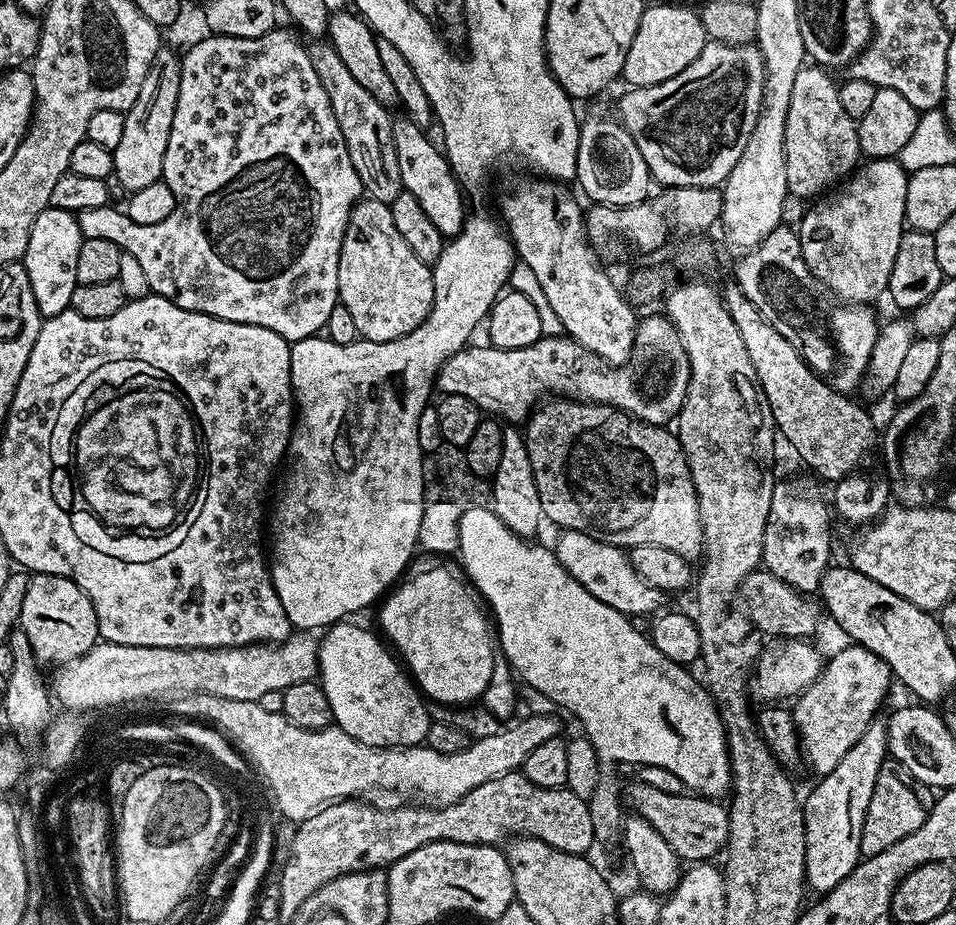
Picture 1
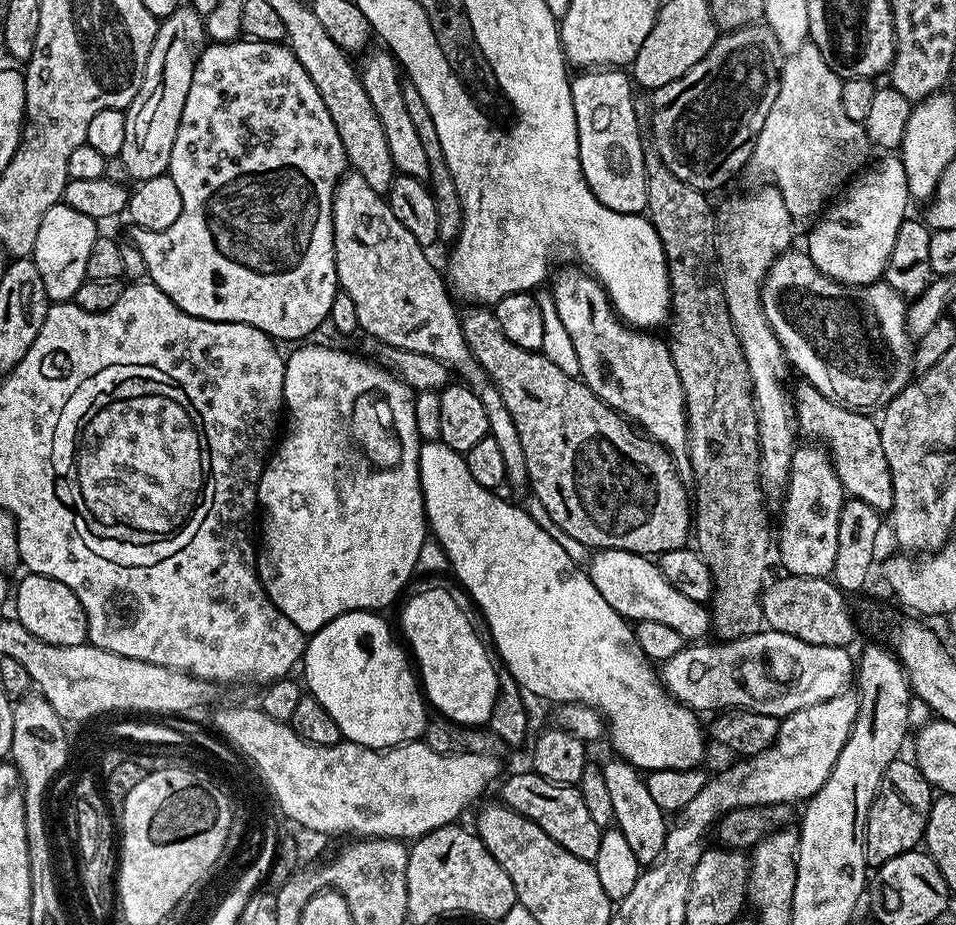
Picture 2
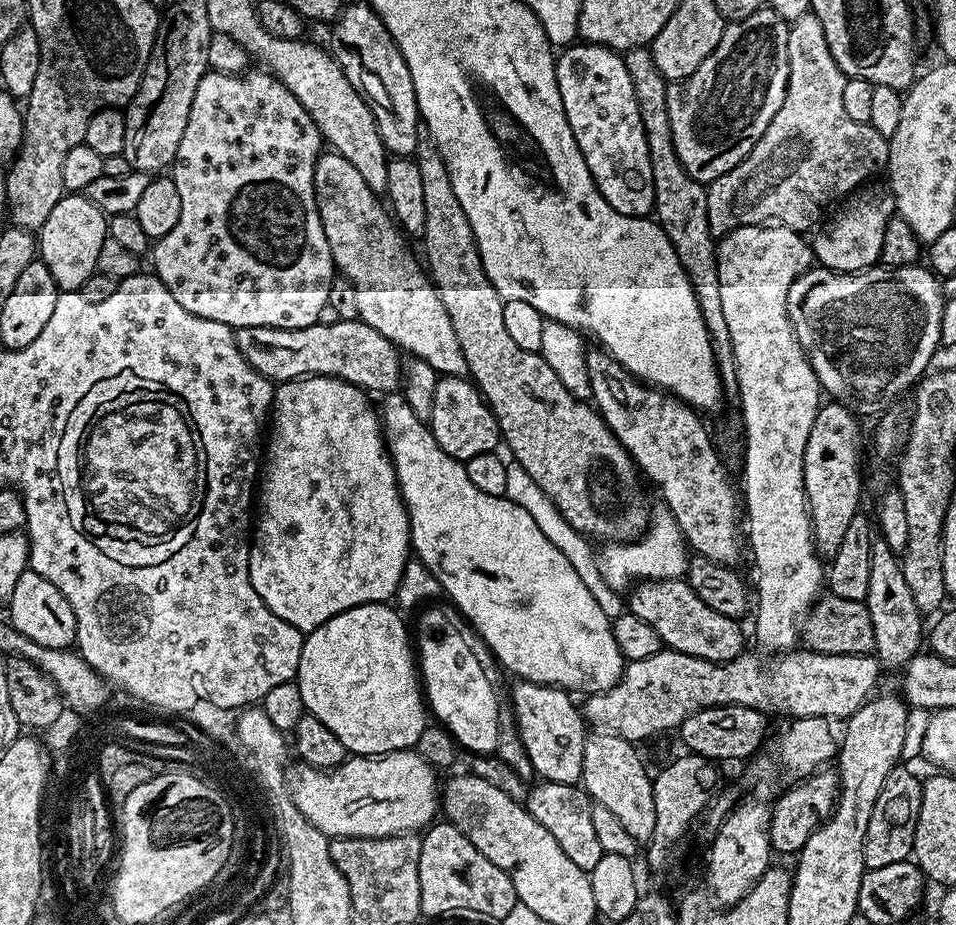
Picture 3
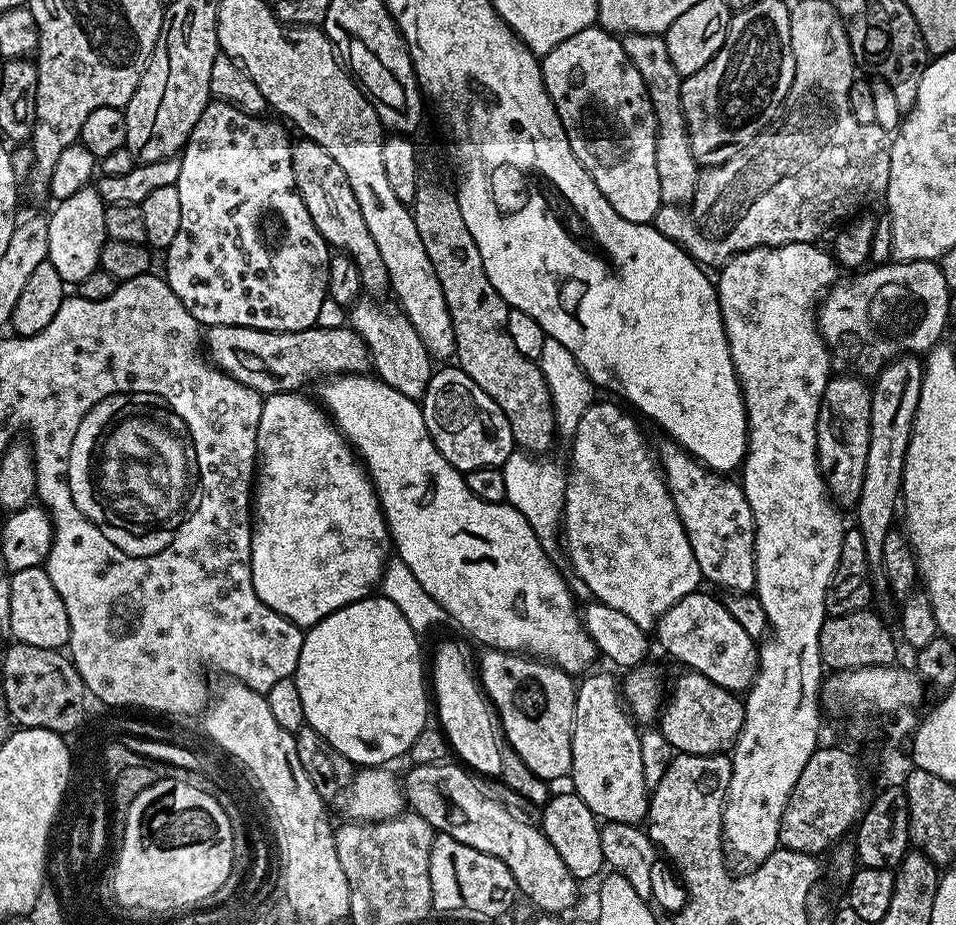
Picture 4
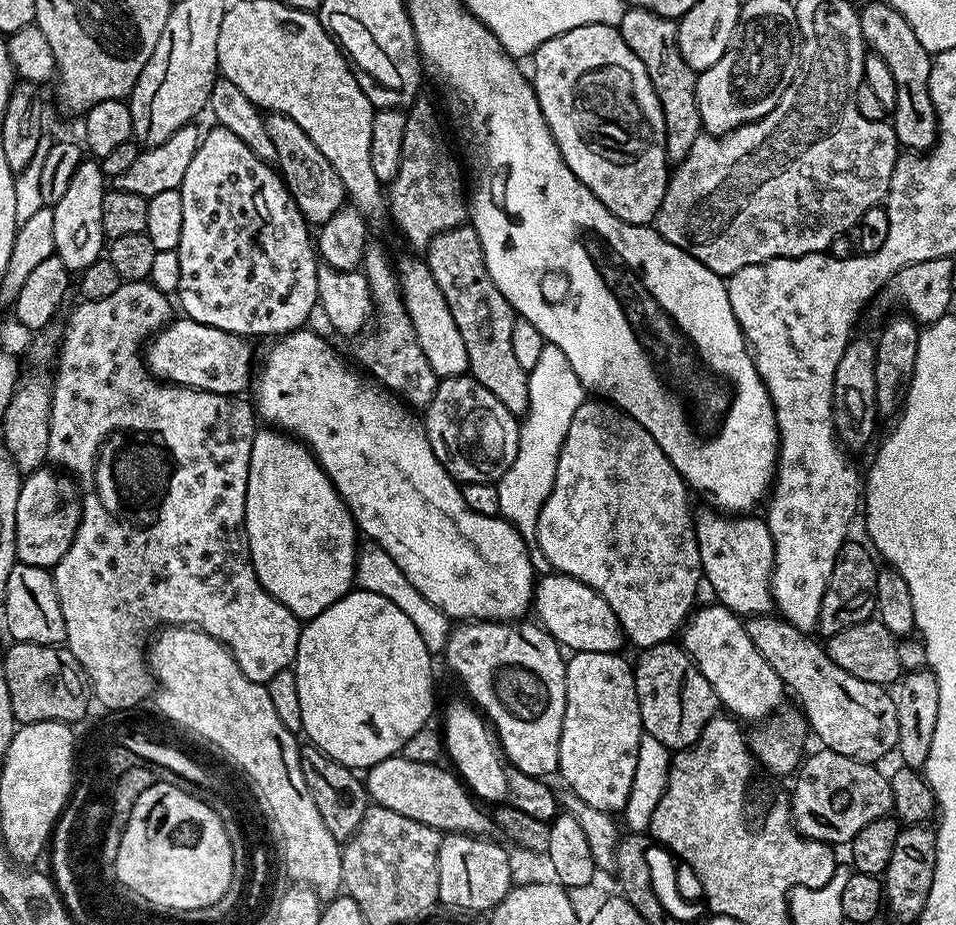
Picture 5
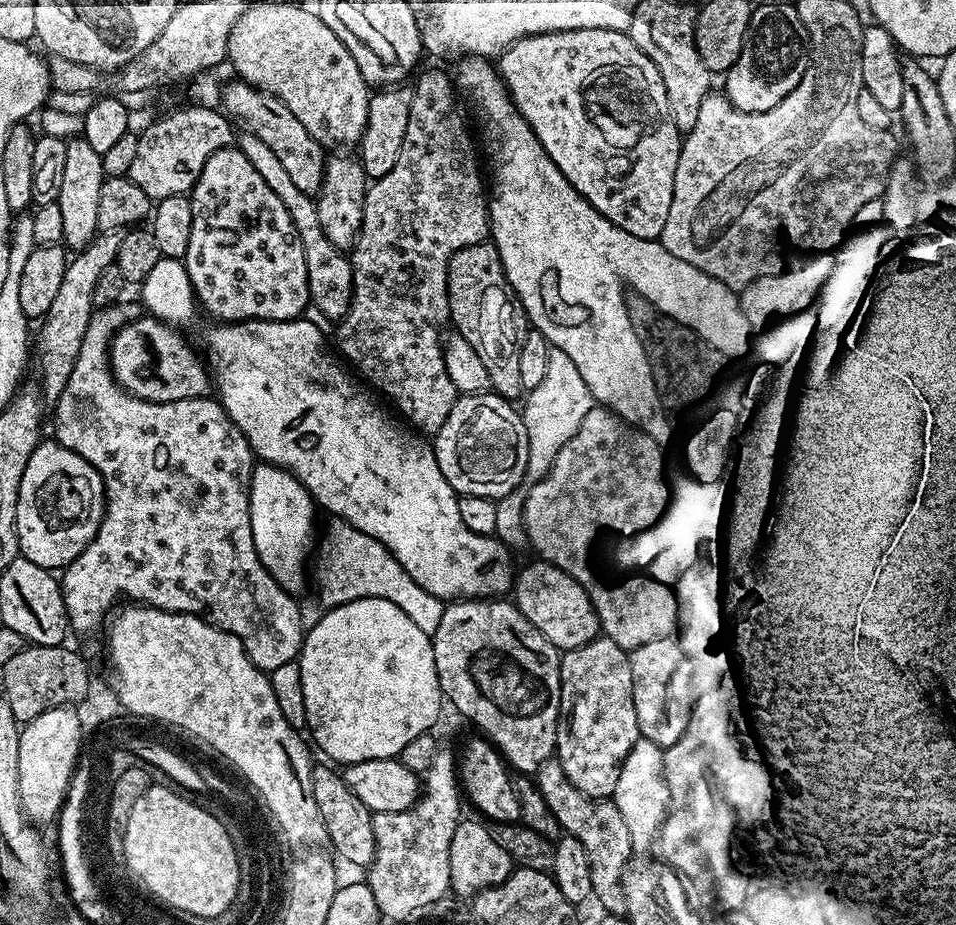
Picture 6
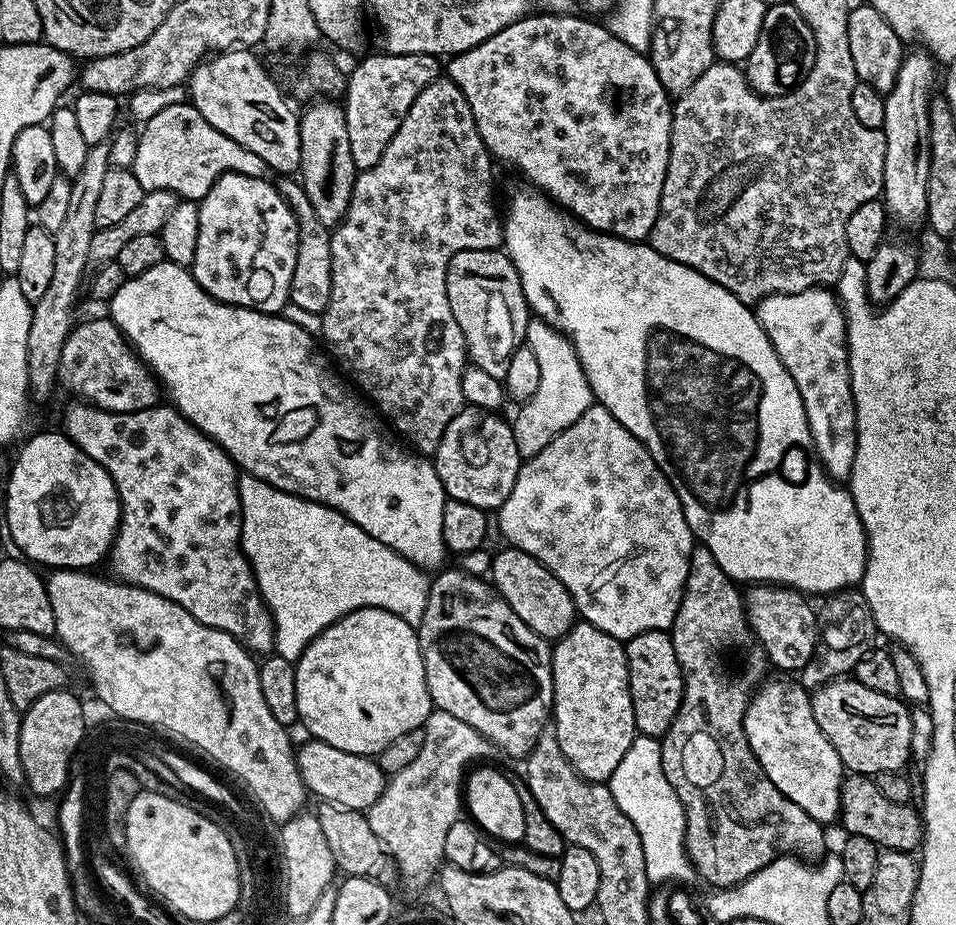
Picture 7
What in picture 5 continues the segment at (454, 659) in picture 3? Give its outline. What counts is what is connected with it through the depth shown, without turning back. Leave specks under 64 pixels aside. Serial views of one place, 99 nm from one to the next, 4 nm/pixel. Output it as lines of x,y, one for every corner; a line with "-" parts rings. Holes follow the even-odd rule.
456,700
444,712
442,735
447,759
452,759
451,767
464,781
469,792
477,801
489,800
495,806
507,801
506,764
501,749
486,723
485,717
471,703

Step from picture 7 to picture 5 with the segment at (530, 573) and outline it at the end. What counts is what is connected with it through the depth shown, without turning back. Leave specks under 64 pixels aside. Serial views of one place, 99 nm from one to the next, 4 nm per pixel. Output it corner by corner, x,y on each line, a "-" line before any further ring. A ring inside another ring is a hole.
551,575
537,579
535,595
538,608
540,604
539,623
557,644
572,652
620,652
626,637
614,610
610,610
610,602
573,576

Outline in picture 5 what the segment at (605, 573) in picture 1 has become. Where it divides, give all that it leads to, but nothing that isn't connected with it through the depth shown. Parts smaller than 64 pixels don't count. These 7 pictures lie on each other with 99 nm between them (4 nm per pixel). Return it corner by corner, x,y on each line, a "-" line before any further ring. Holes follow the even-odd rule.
711,603
705,608
697,607
689,615
682,628
682,647
698,666
706,682
710,682
717,701
723,707
725,704
729,708
725,709
733,717
741,721
763,722
779,709
776,707
786,697
782,678
778,678
774,666
770,666
770,662
758,654
758,646
750,642
750,634
746,634
744,629
744,620
723,604

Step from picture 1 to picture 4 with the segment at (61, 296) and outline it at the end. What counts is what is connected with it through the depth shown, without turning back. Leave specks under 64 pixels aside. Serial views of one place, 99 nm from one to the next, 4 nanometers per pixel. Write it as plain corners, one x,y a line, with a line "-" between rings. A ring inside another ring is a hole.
89,186
78,190
78,194
70,194
70,198
59,201
55,207
56,209
48,216
50,238
47,259
54,266
54,270
58,270
65,285
75,286
82,282
82,278
99,269
102,246
106,239
106,205
102,197
96,193
95,187

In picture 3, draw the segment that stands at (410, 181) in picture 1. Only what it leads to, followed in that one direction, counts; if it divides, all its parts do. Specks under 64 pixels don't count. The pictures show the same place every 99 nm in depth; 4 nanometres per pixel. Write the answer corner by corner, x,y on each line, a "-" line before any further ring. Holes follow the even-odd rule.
371,3
352,4
349,8
348,5
341,7
331,28
330,51
343,68
350,86
354,86
362,102
370,106
370,114
374,114
385,152
392,156
415,157
422,139
422,121
414,94
414,82
410,78
406,58
402,58
382,18
372,9

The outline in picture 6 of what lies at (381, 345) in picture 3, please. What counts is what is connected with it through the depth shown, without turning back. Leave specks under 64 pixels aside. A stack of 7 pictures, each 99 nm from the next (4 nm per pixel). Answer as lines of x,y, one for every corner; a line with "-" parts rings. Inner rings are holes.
151,314
141,315
129,324
123,324
113,334
112,347
108,349
108,363
116,383
131,396
146,402
161,404
207,397
210,392
209,369
201,357
201,361
196,357
195,350
180,332
183,331
157,320

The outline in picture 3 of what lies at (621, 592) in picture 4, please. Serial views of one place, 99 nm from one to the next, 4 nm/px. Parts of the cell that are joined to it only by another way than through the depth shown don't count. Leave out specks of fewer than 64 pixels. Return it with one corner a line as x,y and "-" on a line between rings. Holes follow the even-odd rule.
663,506
657,508
657,512
655,509
651,513
643,536
637,536
635,540
627,542
608,542
601,547
604,549
599,549
600,573
609,587
624,590
624,587
627,589
633,582
679,580
687,573
690,549
683,534
680,533
678,522
668,508

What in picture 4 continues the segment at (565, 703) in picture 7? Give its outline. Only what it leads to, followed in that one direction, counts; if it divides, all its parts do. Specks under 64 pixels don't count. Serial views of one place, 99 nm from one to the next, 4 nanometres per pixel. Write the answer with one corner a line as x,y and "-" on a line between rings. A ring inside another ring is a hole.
592,670
579,681
576,690
576,709
574,710
574,726
572,727
572,770
571,787
577,796
590,806
590,810
601,821
626,822
637,826
648,819
648,801
650,789
642,770
642,746
640,732
634,723
629,709
622,703
622,688
608,672

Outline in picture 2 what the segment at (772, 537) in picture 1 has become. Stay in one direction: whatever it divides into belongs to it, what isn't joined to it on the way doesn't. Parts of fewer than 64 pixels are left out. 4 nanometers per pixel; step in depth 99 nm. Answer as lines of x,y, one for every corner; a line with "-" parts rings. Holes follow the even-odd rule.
815,442
802,444
793,447
788,484
784,487
782,497
784,509
780,512
780,564
790,576
828,578
834,570
834,558
838,554
838,514
844,505
846,493
827,451

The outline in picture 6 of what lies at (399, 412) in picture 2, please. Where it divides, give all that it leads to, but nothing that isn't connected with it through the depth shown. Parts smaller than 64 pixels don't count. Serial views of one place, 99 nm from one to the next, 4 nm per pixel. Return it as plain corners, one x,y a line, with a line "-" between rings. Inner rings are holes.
260,462
253,467
252,480
248,483
248,509
254,550
262,566
266,566
266,570
289,594
302,591
304,579
310,576
308,555
314,552
312,535
316,532
316,501
297,476
292,476
285,468

